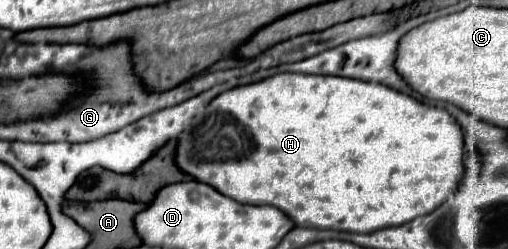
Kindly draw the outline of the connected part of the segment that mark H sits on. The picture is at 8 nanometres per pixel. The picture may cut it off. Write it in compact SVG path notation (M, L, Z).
M276 74L264 78L260 82L236 86L218 94L212 102L198 110L198 114L190 120L190 124L178 136L176 148L176 166L190 174L194 180L204 182L226 194L228 198L240 204L268 204L282 210L296 226L302 228L320 228L320 230L346 230L346 232L376 232L388 226L400 226L410 222L416 216L424 216L432 212L436 206L452 194L464 174L464 134L460 134L460 126L452 122L452 116L442 108L430 108L414 98L400 94L396 90L388 90L388 86L376 86L374 82L356 82L350 78L336 76L310 76L310 74Z

